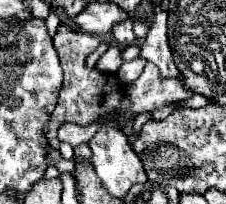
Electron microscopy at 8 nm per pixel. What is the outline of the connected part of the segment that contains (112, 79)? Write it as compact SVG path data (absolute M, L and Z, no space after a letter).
M60 24L56 36L54 36L54 48L58 52L58 60L64 70L64 82L58 94L58 104L52 116L52 122L48 124L46 138L48 144L56 150L60 140L58 140L58 128L66 122L74 122L80 126L88 126L100 118L116 116L128 110L128 98L124 96L124 86L116 80L116 76L104 74L96 68L86 66L86 58L90 52L98 48L98 36L94 34L82 34L82 32L72 32L68 26Z

